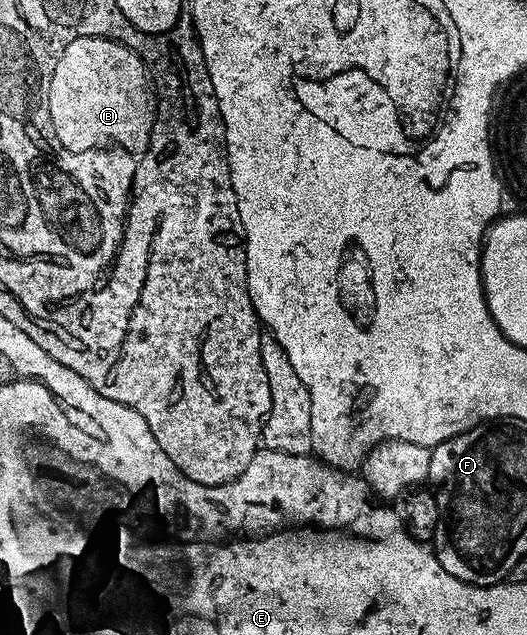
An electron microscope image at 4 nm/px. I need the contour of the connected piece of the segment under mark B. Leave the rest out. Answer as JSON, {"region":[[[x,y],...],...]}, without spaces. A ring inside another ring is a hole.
{"region":[[[92,36],[68,44],[49,80],[48,101],[56,137],[73,153],[113,145],[138,157],[151,141],[157,106],[148,70],[141,56],[119,41]]]}

